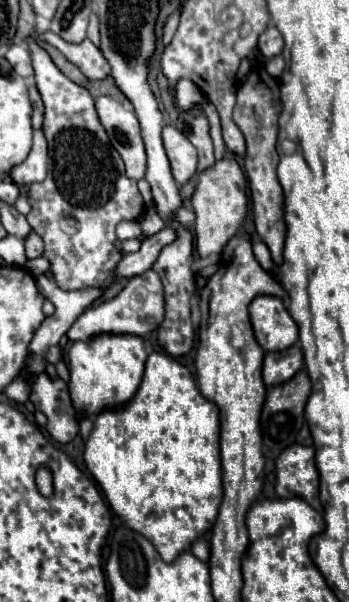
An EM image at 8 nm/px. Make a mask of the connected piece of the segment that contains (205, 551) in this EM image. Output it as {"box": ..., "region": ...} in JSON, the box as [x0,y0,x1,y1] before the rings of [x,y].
{"box":[190,536,210,562],"region":[[[202,536],[202,538],[198,538],[192,546],[190,546],[190,552],[196,556],[196,558],[200,558],[202,562],[208,562],[208,556],[210,556],[210,544],[208,544],[208,540]]]}

